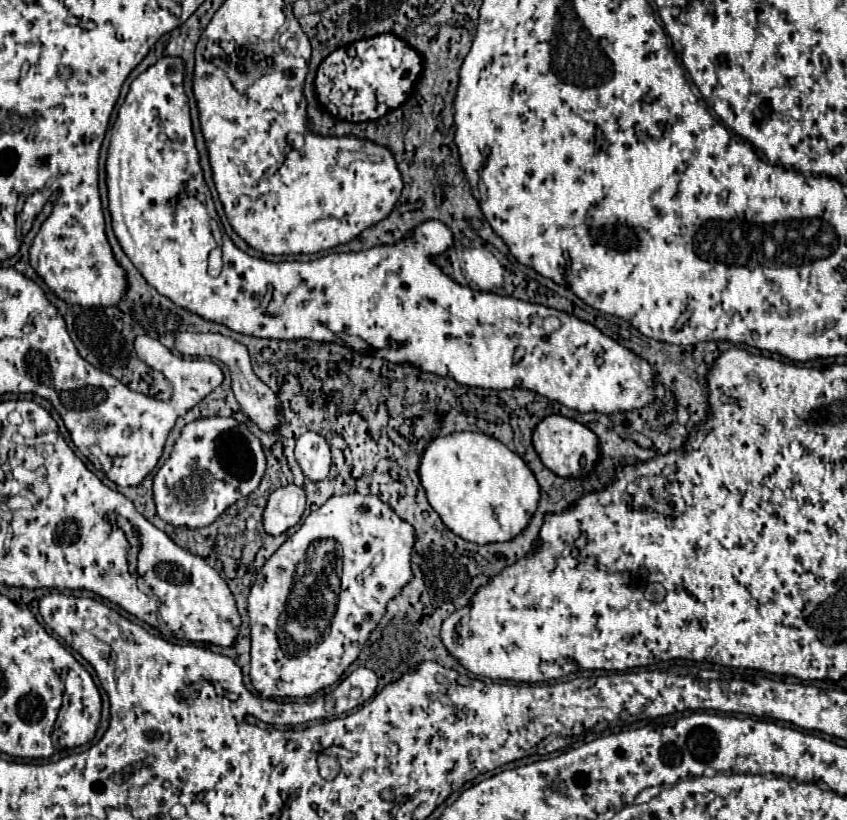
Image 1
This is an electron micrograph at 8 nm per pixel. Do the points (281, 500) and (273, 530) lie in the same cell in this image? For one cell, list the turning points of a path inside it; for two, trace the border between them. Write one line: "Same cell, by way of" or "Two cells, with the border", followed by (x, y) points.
Same cell, by way of (270, 513)

